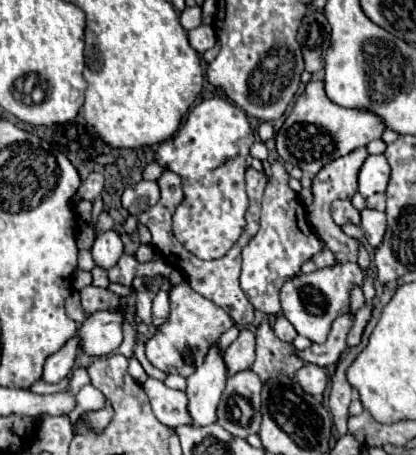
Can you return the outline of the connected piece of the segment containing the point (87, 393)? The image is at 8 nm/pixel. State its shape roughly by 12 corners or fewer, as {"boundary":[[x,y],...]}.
{"boundary":[[88,384],[76,396],[76,410],[68,414],[72,426],[86,408],[100,408],[104,394]]}

